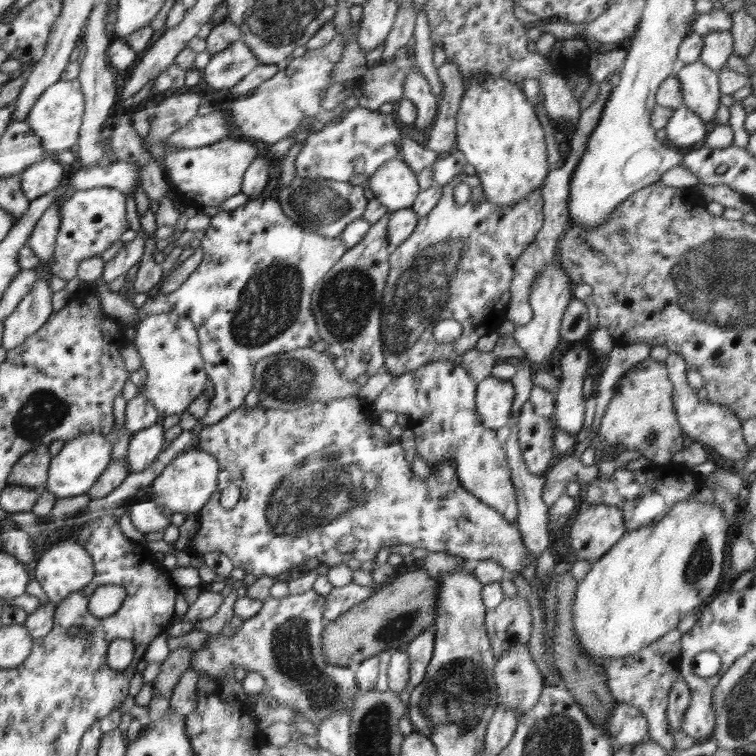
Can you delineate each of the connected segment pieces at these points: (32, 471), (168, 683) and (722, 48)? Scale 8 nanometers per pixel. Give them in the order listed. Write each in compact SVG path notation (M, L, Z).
M48 446L33 448L24 458L20 458L12 472L8 475L10 485L26 486L26 488L43 488L48 480L50 466Z
M176 649L170 651L166 660L161 662L160 672L152 682L155 694L167 697L175 688L184 672L189 668L192 658L192 650Z
M722 31L706 35L703 38L704 47L702 47L699 61L717 72L725 68L734 50L734 38L730 33L730 31Z

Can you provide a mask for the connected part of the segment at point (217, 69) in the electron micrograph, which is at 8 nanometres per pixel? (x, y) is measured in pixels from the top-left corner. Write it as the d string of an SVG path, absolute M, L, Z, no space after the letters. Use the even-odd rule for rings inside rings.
M243 42L212 55L208 65L200 70L207 84L216 90L230 89L259 65L252 50Z

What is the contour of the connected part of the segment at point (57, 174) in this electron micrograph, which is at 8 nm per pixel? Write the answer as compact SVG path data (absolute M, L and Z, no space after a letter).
M53 158L32 163L21 174L21 189L28 200L57 190L64 178L64 164Z

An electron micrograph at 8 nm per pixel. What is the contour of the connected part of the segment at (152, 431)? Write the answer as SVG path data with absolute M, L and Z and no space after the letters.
M158 423L131 434L127 448L130 473L147 470L164 450L164 427Z

